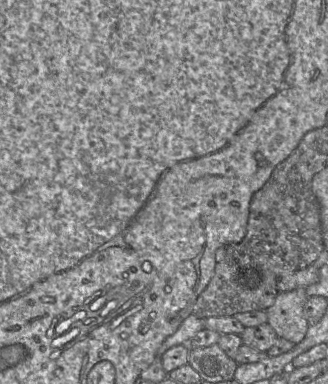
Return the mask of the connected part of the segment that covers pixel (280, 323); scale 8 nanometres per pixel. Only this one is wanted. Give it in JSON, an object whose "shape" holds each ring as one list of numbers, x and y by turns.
{"shape":[[302,287,278,293,266,312,267,323,280,338,295,345,304,339,310,326,304,315,304,305,308,298,306,288]]}

